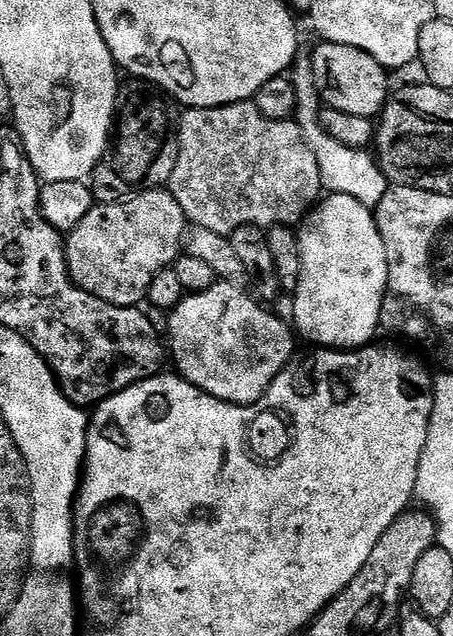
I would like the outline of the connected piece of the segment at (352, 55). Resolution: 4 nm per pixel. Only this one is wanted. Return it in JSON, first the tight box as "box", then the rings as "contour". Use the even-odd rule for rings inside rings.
{"box":[312,42,392,119],"contour":[[[322,42],[312,52],[316,88],[321,101],[329,109],[348,112],[352,116],[364,116],[377,119],[385,111],[392,89],[386,83],[388,71],[380,65],[368,52],[360,52],[360,48],[348,48],[344,44]]]}

